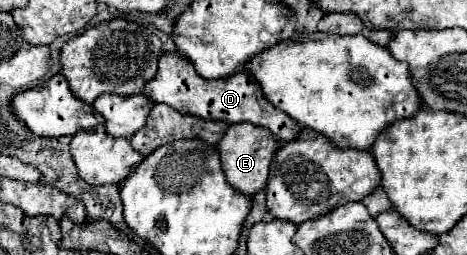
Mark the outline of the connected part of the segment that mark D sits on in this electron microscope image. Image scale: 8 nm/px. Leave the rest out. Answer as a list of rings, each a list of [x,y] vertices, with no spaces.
[[[177,51],[161,55],[159,71],[157,71],[155,79],[151,79],[145,85],[143,93],[153,103],[165,103],[181,113],[189,113],[189,115],[195,115],[201,119],[217,119],[217,121],[225,121],[225,123],[249,121],[253,125],[261,125],[261,127],[269,129],[283,143],[295,141],[297,135],[301,133],[301,125],[297,125],[281,109],[273,107],[269,103],[269,99],[263,95],[259,83],[247,71],[229,75],[225,79],[203,79],[201,75],[197,75],[193,63],[185,55],[179,55]]]

